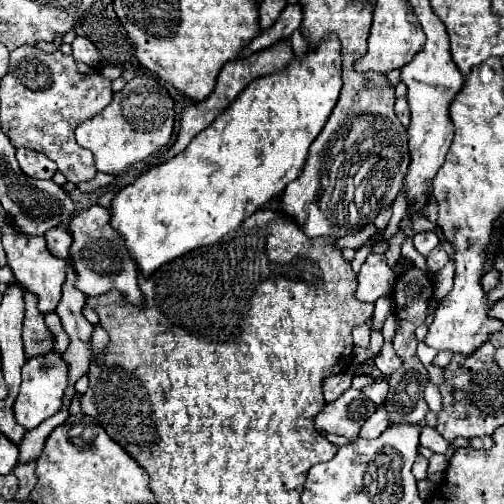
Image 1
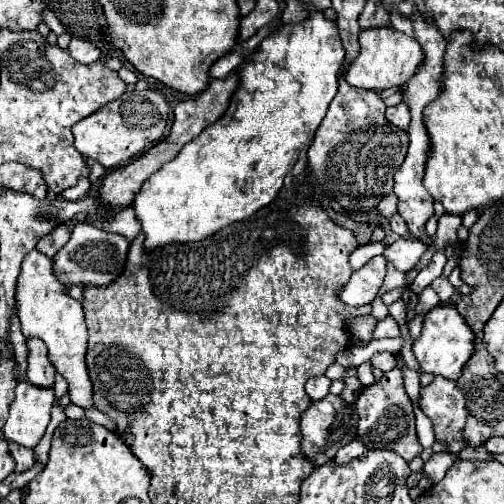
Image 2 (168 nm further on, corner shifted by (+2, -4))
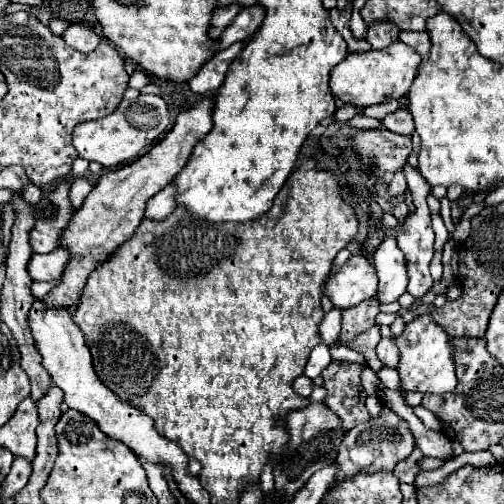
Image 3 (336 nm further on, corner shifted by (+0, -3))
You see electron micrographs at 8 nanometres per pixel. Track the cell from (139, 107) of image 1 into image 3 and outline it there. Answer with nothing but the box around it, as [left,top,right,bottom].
[73,95,169,167]

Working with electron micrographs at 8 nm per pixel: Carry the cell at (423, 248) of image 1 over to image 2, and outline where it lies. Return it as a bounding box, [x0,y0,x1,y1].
[385,238,427,272]

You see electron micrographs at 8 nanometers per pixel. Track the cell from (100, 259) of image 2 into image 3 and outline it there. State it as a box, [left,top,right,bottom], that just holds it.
[29,247,71,281]

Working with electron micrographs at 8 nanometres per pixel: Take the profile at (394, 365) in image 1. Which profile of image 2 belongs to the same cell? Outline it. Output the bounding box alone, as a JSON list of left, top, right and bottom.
[371,352,397,372]

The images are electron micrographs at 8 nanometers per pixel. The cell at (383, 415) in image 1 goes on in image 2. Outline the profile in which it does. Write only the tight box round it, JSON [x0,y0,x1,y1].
[333,440,367,466]

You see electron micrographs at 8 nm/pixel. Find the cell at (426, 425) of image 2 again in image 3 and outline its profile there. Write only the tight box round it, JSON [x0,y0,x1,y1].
[377,367,405,395]

